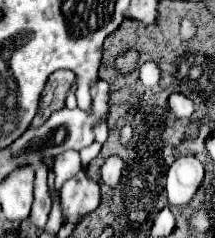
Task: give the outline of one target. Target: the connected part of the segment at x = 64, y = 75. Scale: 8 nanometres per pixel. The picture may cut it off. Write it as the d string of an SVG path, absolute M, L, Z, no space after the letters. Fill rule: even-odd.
M58 70L48 78L46 88L42 92L42 98L40 98L38 114L32 120L34 128L42 126L50 118L50 114L54 110L62 110L64 108L64 98L66 98L66 92L70 90L72 84L74 84L74 74L70 70Z

